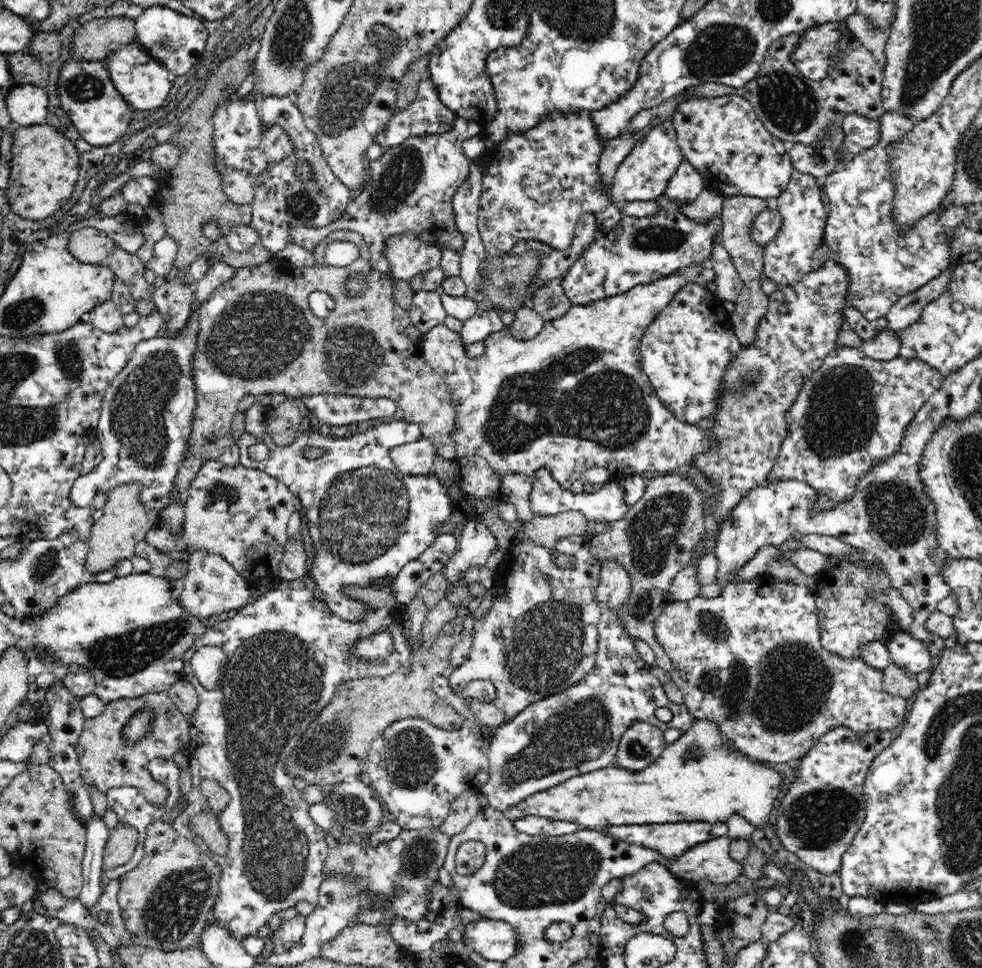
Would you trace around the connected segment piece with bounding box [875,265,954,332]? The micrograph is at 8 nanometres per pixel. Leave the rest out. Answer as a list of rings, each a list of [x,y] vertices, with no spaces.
[[[954,265],[948,267],[944,272],[941,272],[940,276],[929,280],[918,290],[906,294],[906,296],[901,296],[884,316],[875,320],[876,330],[890,329],[898,332],[906,326],[914,324],[922,314],[924,307],[930,301],[936,300],[938,296],[942,296],[943,292],[946,292],[953,268]]]

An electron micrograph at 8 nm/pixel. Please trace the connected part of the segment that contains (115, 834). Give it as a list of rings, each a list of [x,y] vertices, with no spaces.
[[[119,823],[109,830],[103,855],[103,871],[127,864],[138,846],[139,832],[130,824]]]

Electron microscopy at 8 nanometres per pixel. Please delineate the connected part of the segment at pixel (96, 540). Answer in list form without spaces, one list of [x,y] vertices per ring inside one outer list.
[[[138,483],[121,484],[115,489],[110,489],[105,495],[108,502],[104,506],[104,514],[93,522],[89,530],[88,553],[86,556],[86,570],[93,574],[108,570],[121,560],[131,559],[134,556],[136,542],[145,538],[145,534],[152,528],[152,524],[159,516],[150,508],[143,508],[139,503],[138,494],[142,487]]]

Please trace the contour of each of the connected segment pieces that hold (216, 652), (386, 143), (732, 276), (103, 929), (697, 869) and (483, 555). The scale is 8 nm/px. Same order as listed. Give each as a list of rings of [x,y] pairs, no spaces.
[[[206,646],[192,659],[197,685],[214,689],[225,660],[224,650],[216,646]]]
[[[427,77],[426,80],[421,80],[416,98],[404,110],[396,108],[390,122],[386,124],[386,128],[374,136],[374,143],[387,148],[402,144],[404,140],[411,136],[440,135],[448,132],[454,126],[457,117],[456,113],[442,104],[436,84]]]
[[[720,240],[713,242],[708,264],[715,274],[716,296],[720,300],[735,303],[742,288],[742,280],[731,260],[731,254],[724,248]]]
[[[120,878],[112,880],[108,885],[103,886],[102,896],[96,902],[96,906],[87,908],[80,899],[72,899],[63,896],[58,890],[48,890],[39,894],[33,901],[38,910],[44,912],[49,919],[58,919],[63,924],[78,926],[86,930],[96,930],[100,936],[106,940],[112,948],[117,948],[119,944],[133,944],[137,942],[134,934],[125,928],[121,916],[121,909],[118,904],[118,892],[120,892]]]
[[[728,836],[702,842],[684,856],[678,856],[678,860],[670,860],[668,869],[678,881],[689,885],[695,885],[700,880],[734,884],[742,876],[744,867],[739,857],[730,856],[730,844]]]
[[[468,519],[463,526],[458,547],[444,568],[450,584],[462,584],[462,575],[472,566],[482,566],[494,550],[498,550],[497,538],[483,520]]]

